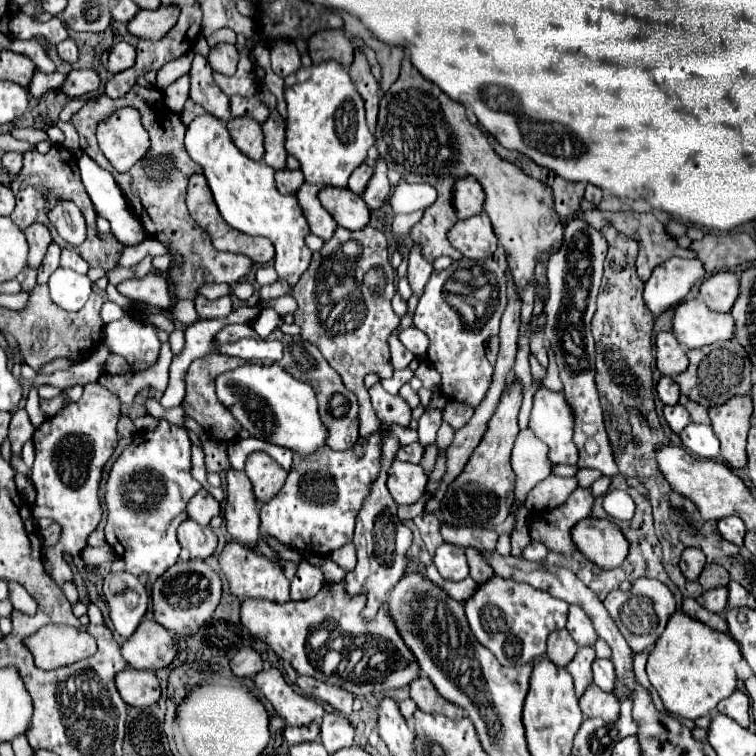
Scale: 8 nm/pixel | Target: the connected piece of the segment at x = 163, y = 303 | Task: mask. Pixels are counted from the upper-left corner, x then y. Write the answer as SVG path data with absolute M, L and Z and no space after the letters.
M155 267L141 279L135 279L135 281L125 279L123 283L117 285L117 291L131 301L143 299L163 311L169 311L173 307L173 297L169 295L167 277L161 271L157 271Z

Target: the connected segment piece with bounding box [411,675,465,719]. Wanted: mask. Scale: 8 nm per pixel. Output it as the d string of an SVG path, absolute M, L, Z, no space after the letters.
M425 675L417 677L415 681L411 681L411 699L425 713L441 713L441 715L445 715L449 719L461 719L465 715L461 707L445 701L437 693L437 689L429 681L429 677L425 677Z

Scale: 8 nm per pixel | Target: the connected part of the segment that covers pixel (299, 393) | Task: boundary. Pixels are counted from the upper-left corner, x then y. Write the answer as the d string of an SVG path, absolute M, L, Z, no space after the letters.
M241 365L235 371L219 375L215 381L215 387L217 387L219 401L233 413L233 417L243 425L243 429L247 429L253 437L291 449L297 455L311 455L319 447L325 445L327 429L321 423L313 387L305 385L303 381L297 381L295 377L289 377L289 373L285 373L285 369L281 369L279 365L269 365L269 367L267 365Z

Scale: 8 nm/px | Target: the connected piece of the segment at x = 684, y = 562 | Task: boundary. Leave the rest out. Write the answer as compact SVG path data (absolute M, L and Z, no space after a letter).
M689 547L689 549L685 549L685 553L681 555L679 567L681 567L683 575L685 575L689 581L697 581L697 577L701 575L701 569L705 567L705 555L701 553L701 549Z

